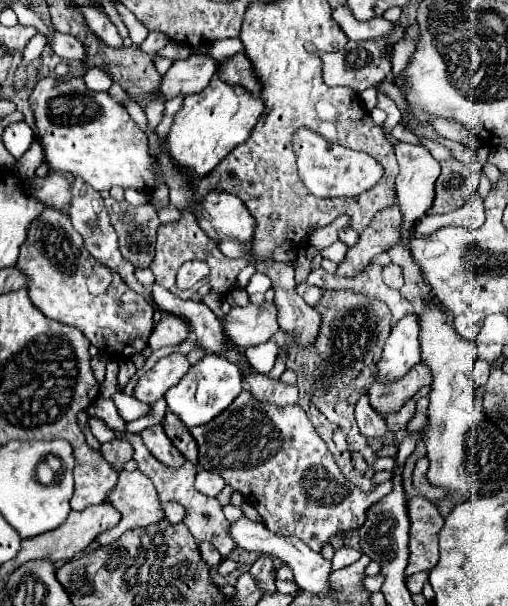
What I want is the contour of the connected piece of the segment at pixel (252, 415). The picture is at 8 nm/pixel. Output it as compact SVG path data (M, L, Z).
M242 391L226 411L206 425L192 427L190 433L198 441L198 463L202 469L220 473L228 485L242 493L244 501L256 507L270 531L284 537L297 537L316 552L320 552L324 543L335 533L362 527L366 511L392 491L392 479L380 483L368 493L350 483L300 405L274 407L252 399L250 391Z

